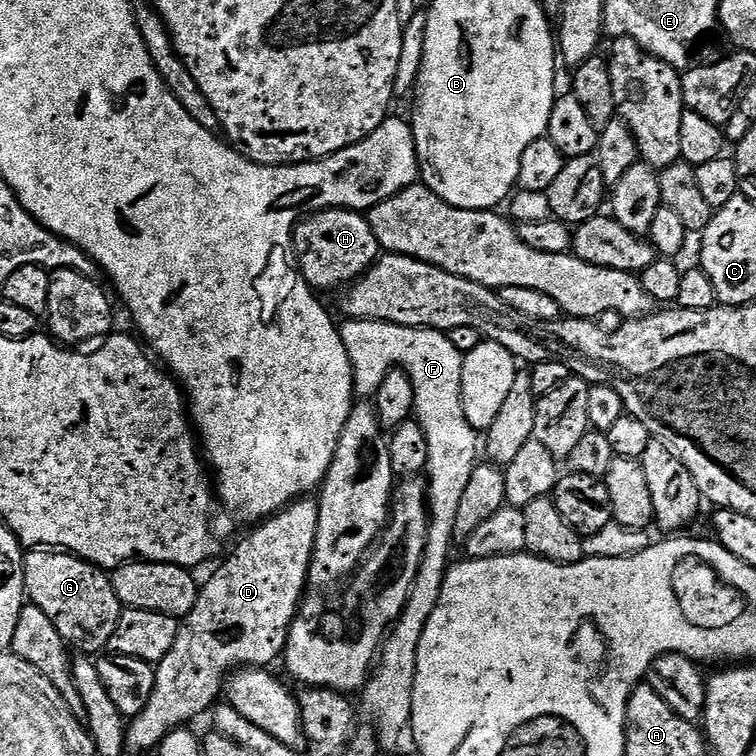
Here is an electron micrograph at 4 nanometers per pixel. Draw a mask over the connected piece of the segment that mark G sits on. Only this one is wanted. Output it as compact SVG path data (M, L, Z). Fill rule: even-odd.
M28 550L23 554L25 555L22 556L24 596L31 604L38 606L38 610L42 610L42 614L46 614L46 618L50 618L50 622L54 622L65 645L72 650L77 648L80 654L92 654L88 652L96 652L99 648L103 649L112 634L112 625L116 623L118 615L116 596L113 594L109 577L95 564L89 564L87 560L73 556L71 552Z

